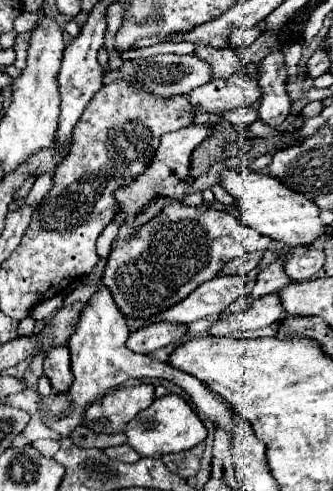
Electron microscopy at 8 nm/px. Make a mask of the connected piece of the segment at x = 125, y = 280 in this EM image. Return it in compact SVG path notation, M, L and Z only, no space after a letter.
M174 203L128 239L114 241L104 271L104 285L112 291L116 305L126 317L148 319L184 299L200 283L214 279L226 261L272 247L274 241L246 227L242 215L208 209L206 205L186 207Z

